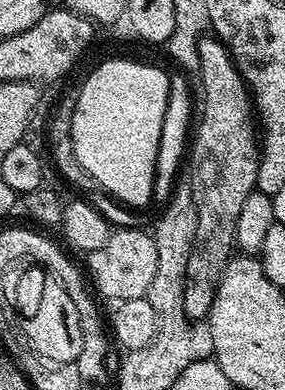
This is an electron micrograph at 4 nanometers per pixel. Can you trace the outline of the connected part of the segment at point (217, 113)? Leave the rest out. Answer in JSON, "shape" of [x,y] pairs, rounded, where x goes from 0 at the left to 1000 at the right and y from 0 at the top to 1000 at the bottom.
{"shape":[[[716,90],[698,103],[698,172],[691,179],[698,208],[712,215],[712,292],[695,292],[691,331],[698,321],[698,344],[681,344],[677,382],[684,372],[684,436],[670,444],[670,477],[663,492],[670,515],[684,526],[684,549],[691,551],[691,592],[677,603],[677,623],[663,633],[663,674],[649,674],[649,715],[642,718],[642,795],[660,823],[698,828],[737,805],[747,787],[747,767],[754,764],[754,738],[775,726],[782,697],[796,682],[804,662],[814,656],[818,641],[828,636],[825,595],[832,592],[832,559],[846,554],[846,531],[860,531],[860,510],[874,510],[874,500],[898,492],[895,472],[902,469],[902,438],[909,436],[909,395],[916,390],[912,364],[902,359],[902,310],[888,297],[888,262],[867,215],[853,210],[853,195],[839,190],[839,177],[825,169],[825,156],[811,149],[811,133],[789,123],[782,108],[751,90]]]}

